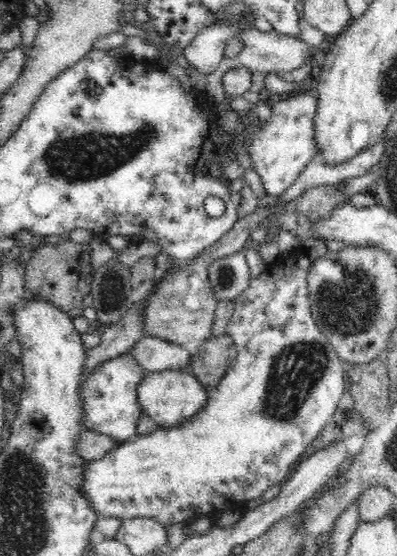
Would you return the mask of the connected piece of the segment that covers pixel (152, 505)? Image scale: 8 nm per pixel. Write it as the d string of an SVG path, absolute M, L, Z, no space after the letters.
M298 246L295 250L280 253L272 264L267 265L266 270L261 275L250 278L247 289L235 299L235 312L228 321L225 331L226 335L232 337L238 349L237 357L219 381L219 385L209 393L207 405L203 407L201 413L197 413L191 421L187 421L183 425L171 428L160 427L153 433L137 436L133 440L123 442L113 447L103 457L85 463L81 493L87 496L87 501L91 502L92 509L96 511L99 517L117 517L121 519L151 517L159 521L165 528L169 528L175 523L187 525L194 520L210 515L214 515L214 518L216 518L218 515L227 513L228 510L238 510L239 514L243 515L248 509L245 502L251 499L259 499L268 487L278 483L281 484L285 479L288 479L293 467L299 463L305 449L311 445L311 442L324 430L324 427L333 417L343 395L345 382L347 382L346 373L343 374L343 366L341 366L344 360L337 355L335 348L327 340L327 336L316 324L310 309L307 273L309 273L313 264L314 262L309 258L305 248Z

